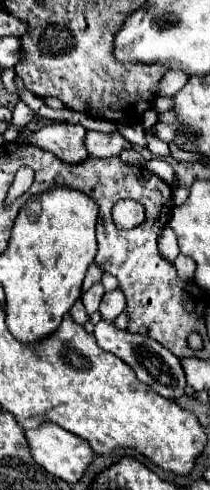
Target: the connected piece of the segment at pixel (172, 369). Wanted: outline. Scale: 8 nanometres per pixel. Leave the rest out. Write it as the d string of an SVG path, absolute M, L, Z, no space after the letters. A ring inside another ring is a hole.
M104 319L94 327L94 337L104 351L108 351L108 353L120 357L124 363L128 363L136 371L136 377L142 383L150 385L156 393L160 393L168 399L178 399L178 397L186 395L186 377L184 377L180 359L172 351L162 347L158 341L154 341L146 335L134 335L128 331L120 331L114 327L114 323L108 323Z

